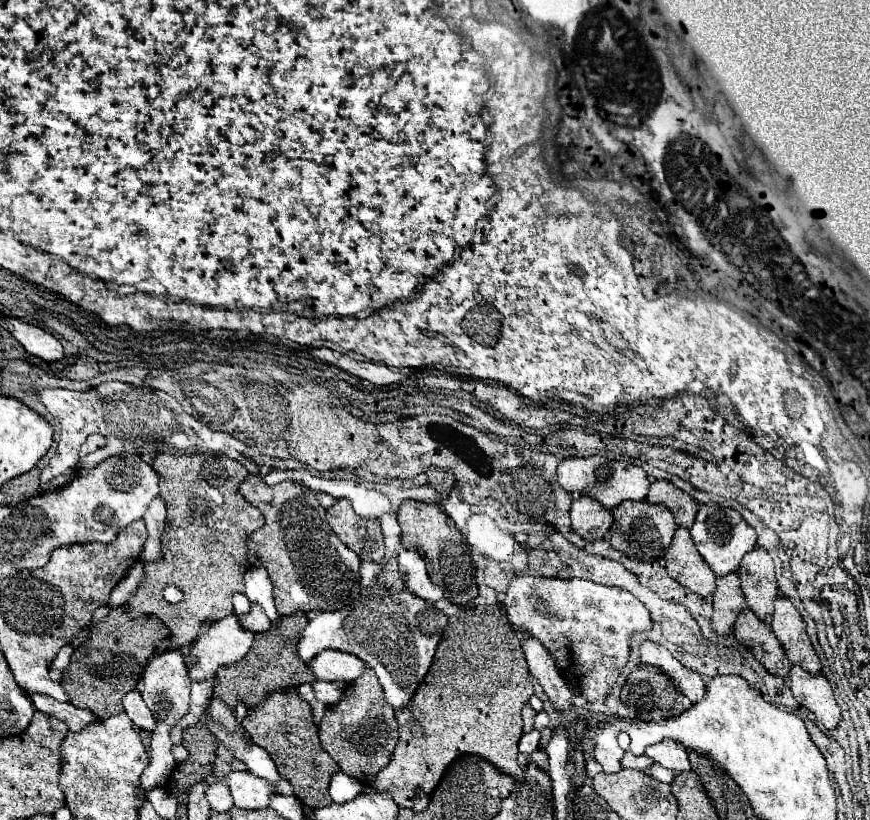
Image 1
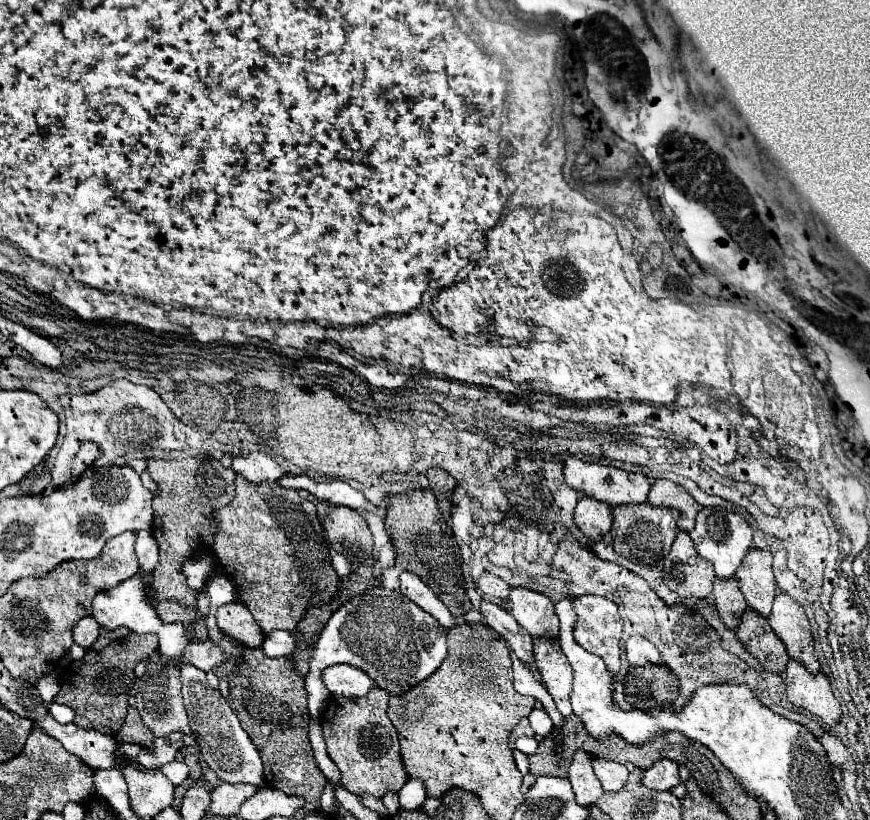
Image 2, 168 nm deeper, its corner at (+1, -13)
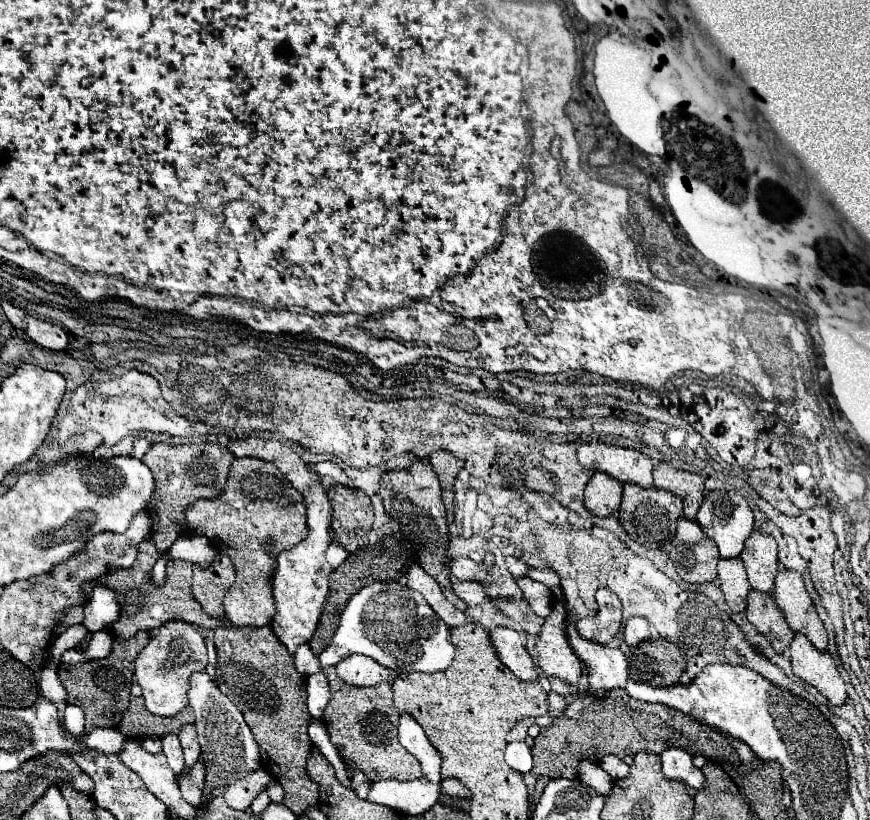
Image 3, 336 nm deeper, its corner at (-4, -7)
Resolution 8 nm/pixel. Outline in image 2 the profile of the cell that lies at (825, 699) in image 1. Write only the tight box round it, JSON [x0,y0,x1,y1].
[784,660,842,726]

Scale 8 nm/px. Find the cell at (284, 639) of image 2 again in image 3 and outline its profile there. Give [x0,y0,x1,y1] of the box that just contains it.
[295,644,319,676]

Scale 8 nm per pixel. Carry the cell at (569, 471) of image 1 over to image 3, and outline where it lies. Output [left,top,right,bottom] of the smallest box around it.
[577,442,653,488]

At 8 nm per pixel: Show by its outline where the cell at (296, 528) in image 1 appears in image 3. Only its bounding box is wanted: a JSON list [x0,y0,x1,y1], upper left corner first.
[187,458,307,626]

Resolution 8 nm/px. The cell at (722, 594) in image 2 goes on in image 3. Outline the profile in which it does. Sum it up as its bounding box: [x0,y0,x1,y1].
[719,558,751,614]

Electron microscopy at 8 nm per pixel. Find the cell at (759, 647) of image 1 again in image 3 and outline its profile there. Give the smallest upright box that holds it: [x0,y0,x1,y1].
[747,590,793,654]

